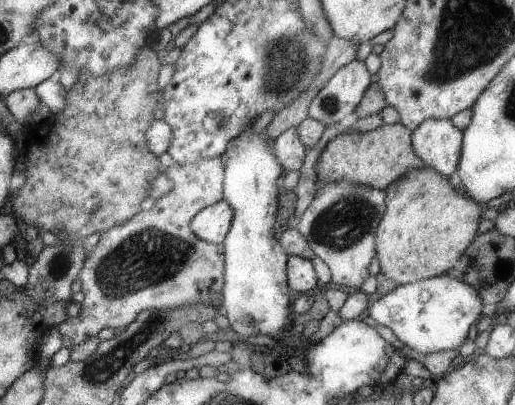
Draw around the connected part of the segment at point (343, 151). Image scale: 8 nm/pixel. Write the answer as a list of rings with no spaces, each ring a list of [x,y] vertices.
[[[385,124],[375,131],[347,132],[329,141],[317,165],[319,184],[327,181],[349,181],[374,189],[385,190],[411,169],[423,169],[425,163],[412,149],[412,131],[402,124]]]

